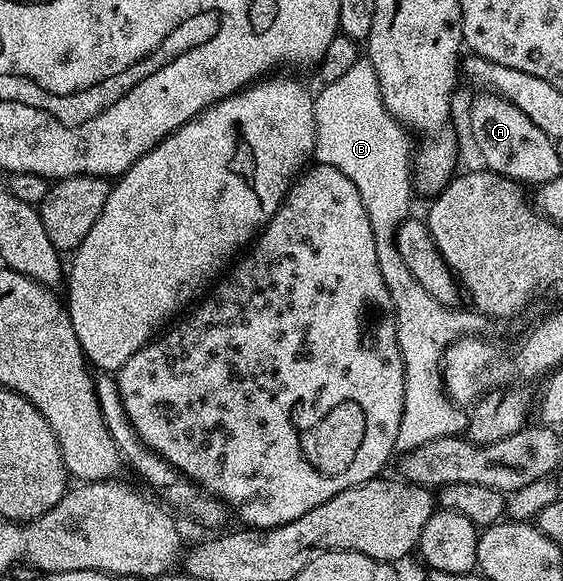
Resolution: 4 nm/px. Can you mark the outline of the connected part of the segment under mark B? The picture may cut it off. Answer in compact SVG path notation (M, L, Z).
M359 61L342 74L338 80L325 84L322 92L314 95L314 116L316 117L316 141L313 158L323 167L335 167L356 185L356 193L360 193L360 201L364 201L364 209L368 213L368 221L372 225L372 237L376 237L376 261L380 261L380 277L384 277L384 285L388 285L388 293L392 293L392 305L396 309L396 335L400 345L400 353L404 361L404 413L400 413L400 430L396 433L395 452L407 453L419 449L422 445L437 438L461 436L469 428L470 416L446 394L442 380L442 360L445 351L458 339L466 336L485 336L486 330L492 326L488 315L467 309L460 311L457 306L449 307L436 301L412 277L411 270L400 257L397 248L397 229L406 219L411 218L410 198L416 195L416 184L412 178L412 135L401 123L395 121L392 113L384 105L380 95L380 85L376 77L376 69L368 61Z

